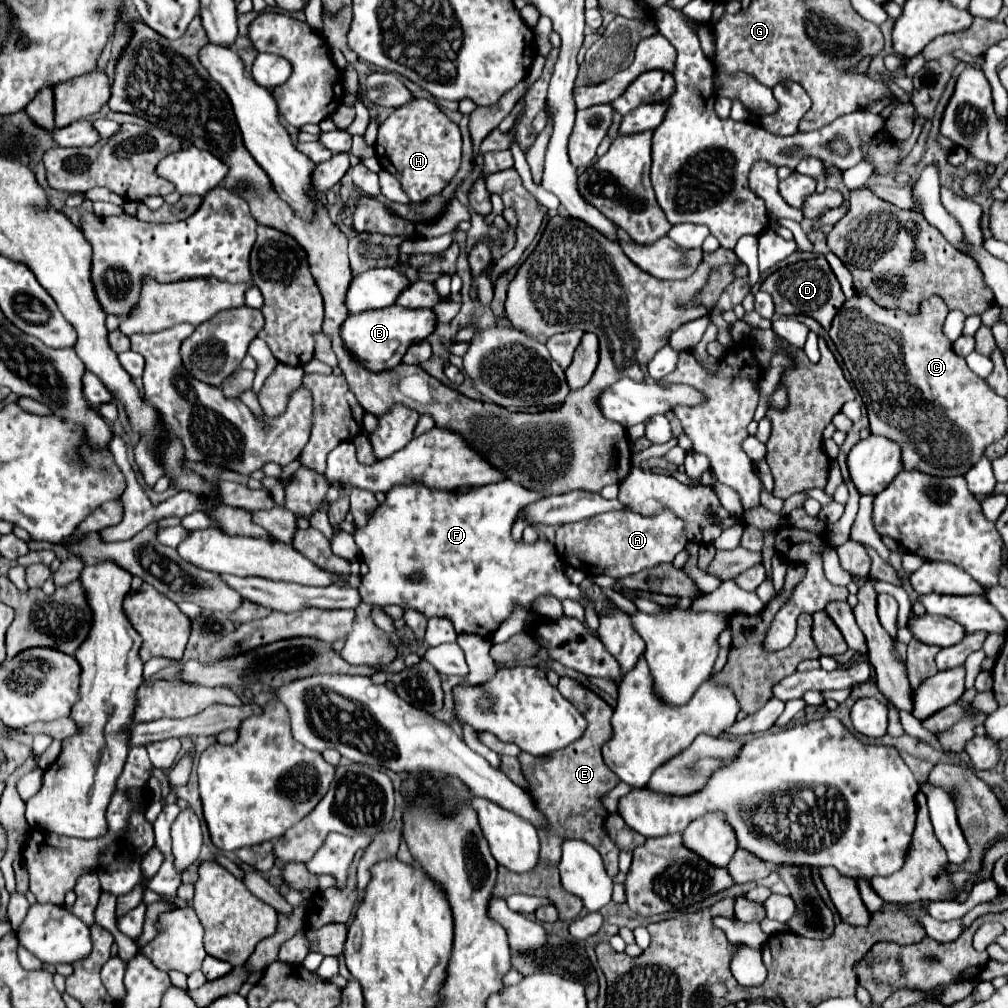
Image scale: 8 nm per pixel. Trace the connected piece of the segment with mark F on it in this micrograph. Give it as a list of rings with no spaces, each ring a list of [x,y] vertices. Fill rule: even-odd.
[[[512,480],[472,488],[464,494],[436,488],[428,490],[428,486],[422,484],[392,486],[386,492],[386,500],[378,504],[366,526],[354,530],[360,558],[368,564],[370,572],[362,578],[362,584],[358,588],[362,604],[358,604],[358,608],[354,610],[354,626],[346,638],[344,650],[340,652],[342,658],[350,664],[368,664],[374,668],[386,666],[396,658],[396,648],[392,640],[372,620],[372,610],[378,606],[398,605],[404,610],[413,608],[426,618],[448,618],[454,624],[456,634],[478,634],[482,638],[492,636],[518,606],[524,610],[532,610],[532,604],[540,596],[554,596],[560,602],[570,598],[586,606],[586,596],[580,586],[572,584],[564,570],[556,568],[560,556],[554,544],[550,544],[548,540],[526,544],[524,540],[516,542],[512,538],[514,516],[518,516],[518,512],[526,504],[542,498],[542,492],[522,488]]]

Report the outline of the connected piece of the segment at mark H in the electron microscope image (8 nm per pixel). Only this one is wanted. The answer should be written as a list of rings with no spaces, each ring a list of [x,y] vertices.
[[[412,100],[400,108],[396,108],[380,126],[378,140],[376,140],[376,158],[384,170],[388,170],[392,176],[396,176],[404,188],[404,192],[410,196],[412,202],[422,202],[428,196],[440,194],[446,184],[456,176],[460,168],[460,152],[462,152],[462,138],[458,124],[454,124],[450,118],[444,116],[444,112],[430,100]]]

